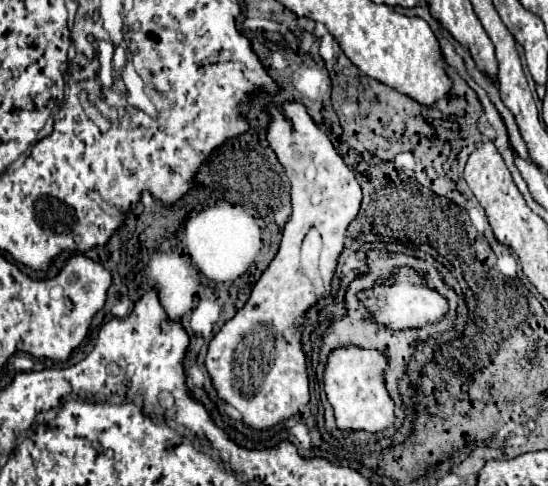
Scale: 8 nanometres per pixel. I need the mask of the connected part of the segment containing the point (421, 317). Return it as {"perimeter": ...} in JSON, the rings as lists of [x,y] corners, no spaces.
{"perimeter":[[[398,269],[398,279],[392,287],[384,287],[388,291],[388,309],[380,309],[376,305],[374,299],[370,299],[366,293],[360,293],[360,299],[364,301],[364,305],[370,309],[370,313],[374,315],[374,319],[378,319],[378,323],[384,323],[386,327],[392,329],[406,329],[406,327],[420,327],[420,325],[428,325],[438,321],[444,311],[446,311],[446,299],[440,297],[436,291],[430,291],[422,285],[422,275],[416,273],[408,273],[408,269]]]}

